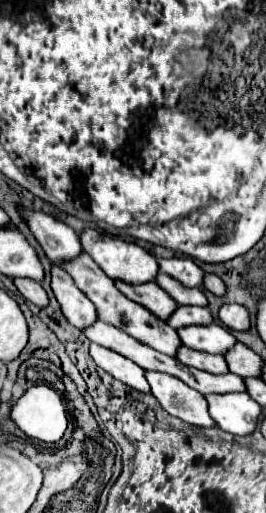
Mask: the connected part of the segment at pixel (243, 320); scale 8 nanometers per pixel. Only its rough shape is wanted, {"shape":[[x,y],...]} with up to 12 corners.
{"shape":[[223,304],[219,320],[231,330],[249,328],[249,312]]}

